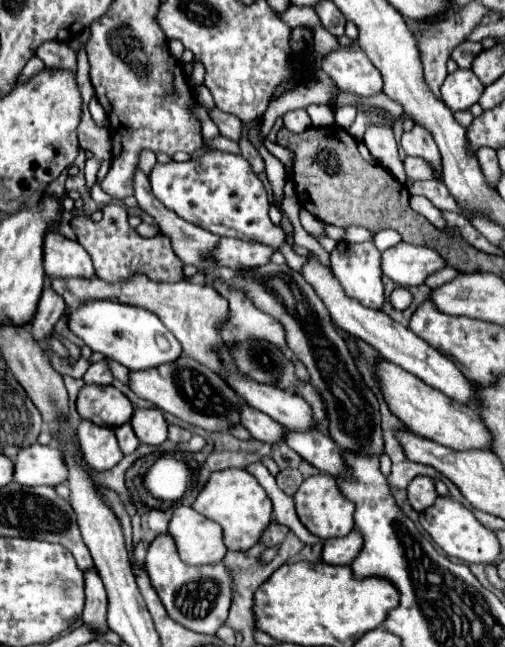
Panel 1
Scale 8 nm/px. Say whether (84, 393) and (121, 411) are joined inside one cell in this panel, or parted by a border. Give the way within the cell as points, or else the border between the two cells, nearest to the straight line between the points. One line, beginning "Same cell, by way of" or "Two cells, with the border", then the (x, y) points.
Same cell, by way of (106, 400)

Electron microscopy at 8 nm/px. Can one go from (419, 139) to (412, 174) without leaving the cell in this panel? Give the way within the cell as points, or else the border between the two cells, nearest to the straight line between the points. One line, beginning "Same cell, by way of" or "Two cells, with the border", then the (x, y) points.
Two cells, with the border (407, 156), (419, 157), (423, 158), (423, 160), (426, 160), (432, 166), (434, 172), (434, 179)

